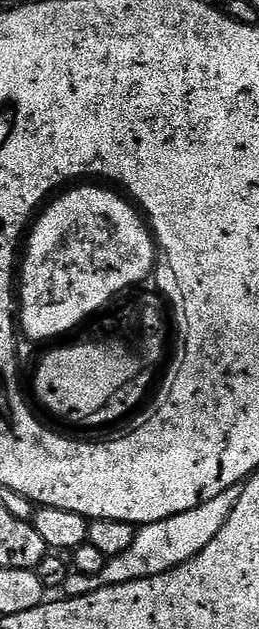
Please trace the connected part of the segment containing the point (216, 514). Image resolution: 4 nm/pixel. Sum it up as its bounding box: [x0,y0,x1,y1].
[61,485,242,598]

